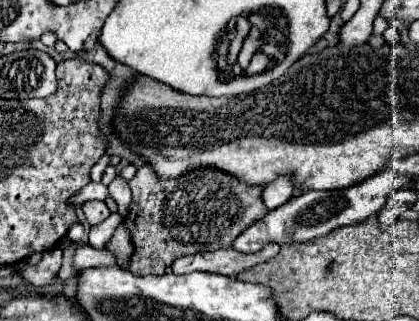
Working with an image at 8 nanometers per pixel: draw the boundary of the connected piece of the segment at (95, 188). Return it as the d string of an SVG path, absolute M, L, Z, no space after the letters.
M90 182L84 190L80 190L80 194L76 194L74 204L86 202L86 200L104 200L108 196L108 188L102 182Z

